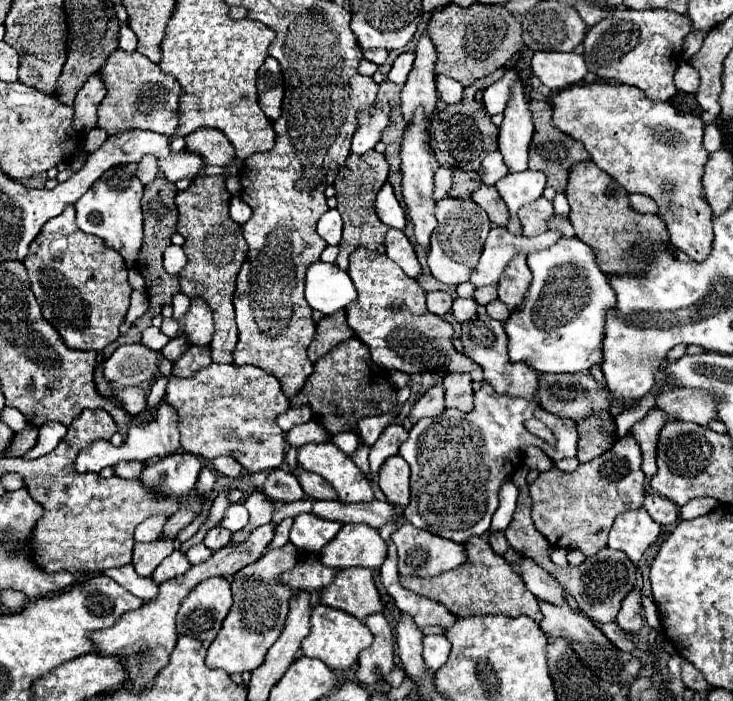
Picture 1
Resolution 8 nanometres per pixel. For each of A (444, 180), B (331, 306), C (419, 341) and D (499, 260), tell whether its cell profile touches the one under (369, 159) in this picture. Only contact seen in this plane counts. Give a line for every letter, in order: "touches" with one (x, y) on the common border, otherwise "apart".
A: apart
B: touches (340, 267)
C: touches (354, 249)
D: apart

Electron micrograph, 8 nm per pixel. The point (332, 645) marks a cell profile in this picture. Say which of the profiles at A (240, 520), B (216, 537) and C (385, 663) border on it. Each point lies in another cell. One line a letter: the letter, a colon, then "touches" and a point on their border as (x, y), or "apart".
A: apart
B: apart
C: touches (371, 642)

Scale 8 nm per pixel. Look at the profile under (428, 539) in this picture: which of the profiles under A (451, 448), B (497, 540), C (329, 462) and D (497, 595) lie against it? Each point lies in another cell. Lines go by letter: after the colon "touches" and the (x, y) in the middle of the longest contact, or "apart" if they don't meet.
A: touches (431, 532)
B: apart
C: apart
D: touches (442, 571)

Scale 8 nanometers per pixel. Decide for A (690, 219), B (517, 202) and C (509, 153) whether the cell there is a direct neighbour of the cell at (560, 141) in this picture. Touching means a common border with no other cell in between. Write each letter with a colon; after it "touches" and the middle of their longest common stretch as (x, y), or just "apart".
A: touches (565, 132)
B: touches (541, 173)
C: touches (532, 133)

